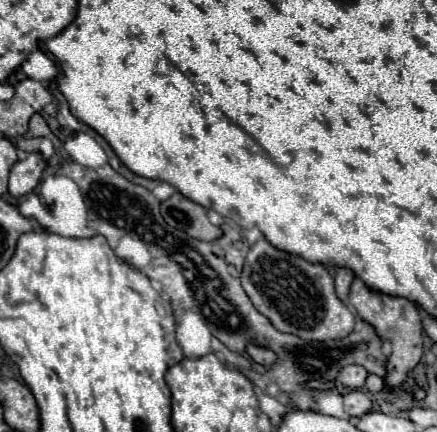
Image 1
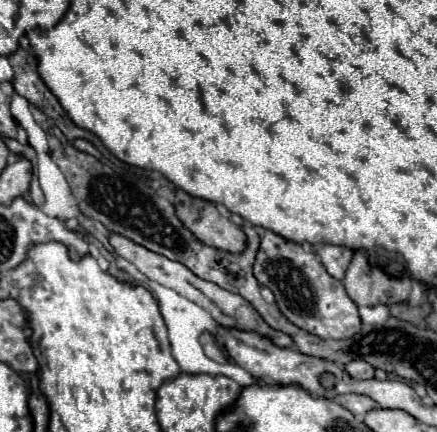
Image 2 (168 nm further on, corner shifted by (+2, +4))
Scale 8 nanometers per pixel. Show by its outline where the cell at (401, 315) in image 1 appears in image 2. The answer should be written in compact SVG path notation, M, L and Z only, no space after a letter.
M355 249L343 285L357 305L405 303L411 293L411 275L409 271L403 271L399 277L393 277L385 269L373 267L365 251Z

